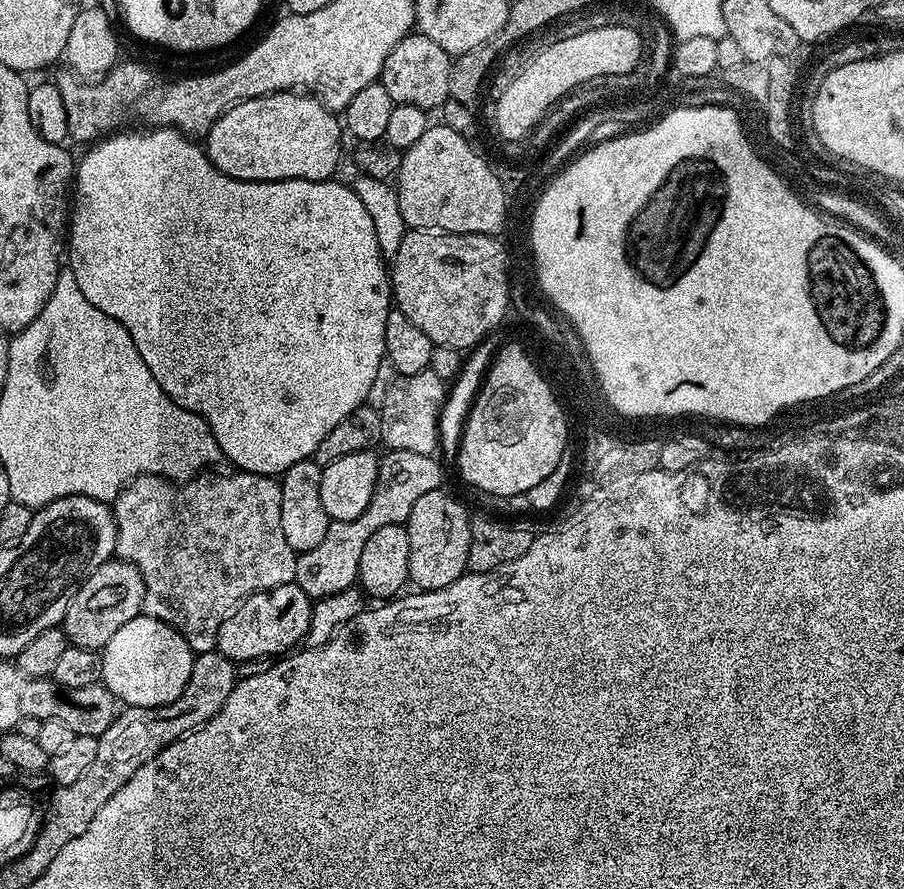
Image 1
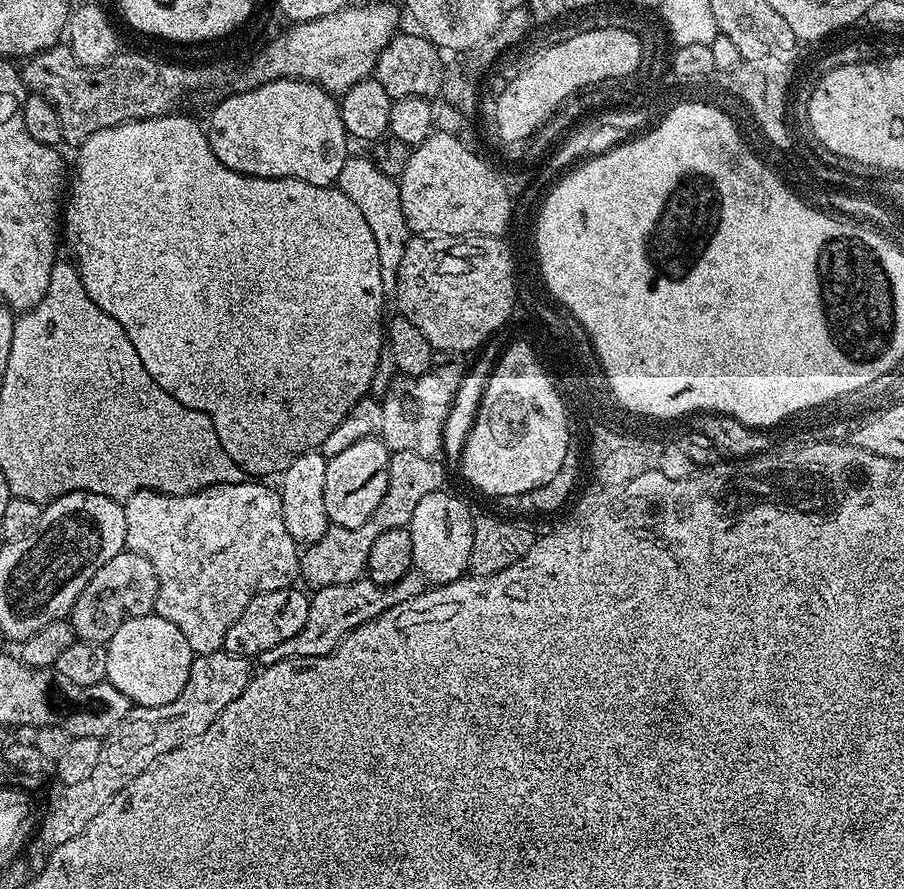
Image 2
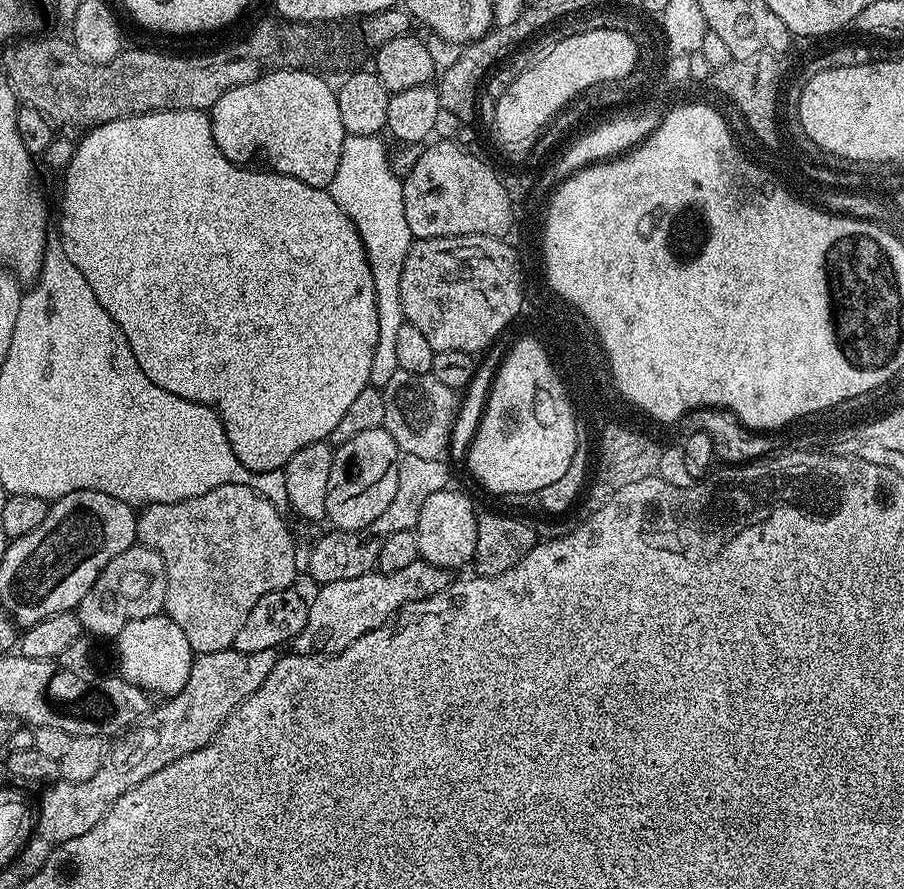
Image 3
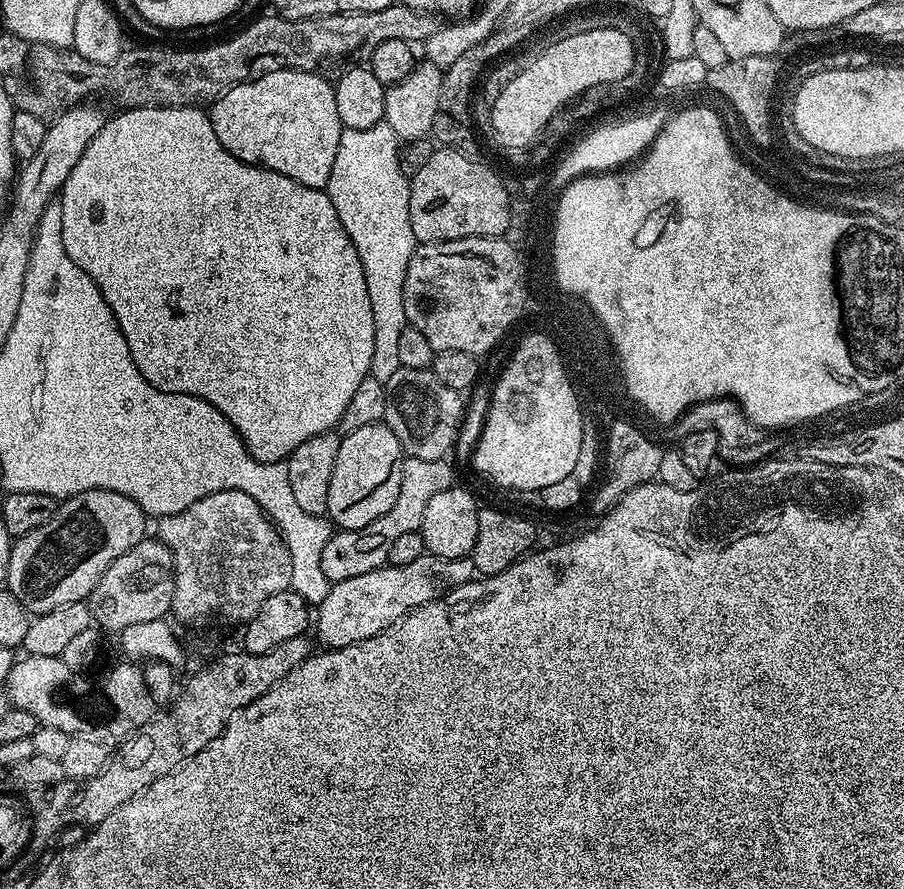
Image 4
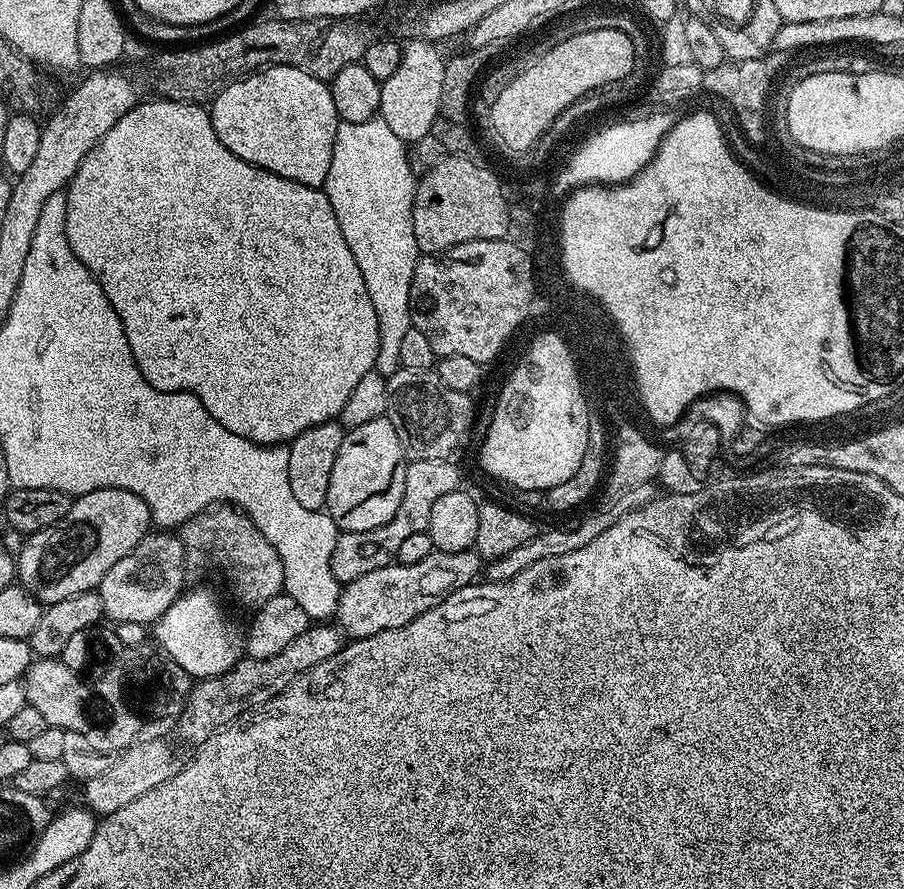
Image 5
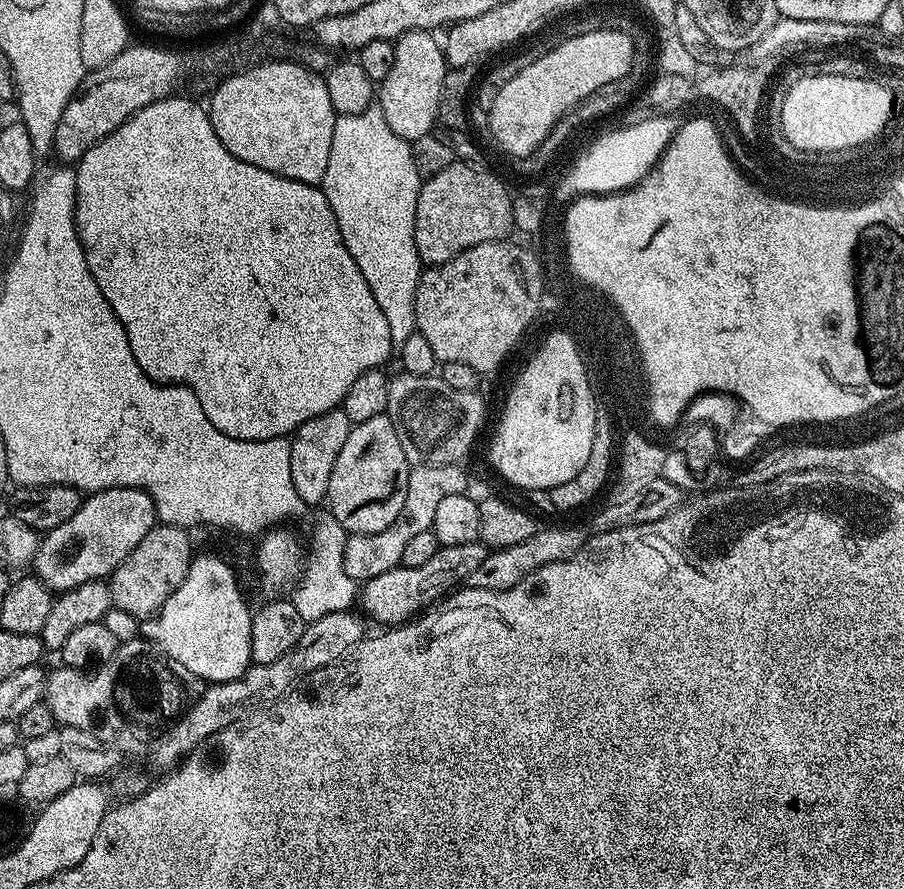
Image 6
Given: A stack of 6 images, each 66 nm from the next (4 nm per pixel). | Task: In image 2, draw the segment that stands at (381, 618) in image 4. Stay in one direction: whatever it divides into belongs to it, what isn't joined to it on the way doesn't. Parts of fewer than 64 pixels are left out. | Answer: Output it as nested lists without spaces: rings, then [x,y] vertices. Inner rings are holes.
[[[415,570],[407,572],[398,582],[387,585],[385,588],[370,579],[361,578],[349,584],[315,589],[308,602],[306,626],[298,630],[294,638],[286,638],[286,642],[278,642],[278,646],[270,650],[262,650],[262,654],[254,657],[255,667],[257,669],[269,668],[290,658],[328,656],[358,626],[378,618],[388,608],[422,595],[424,591],[426,591],[426,581]]]

